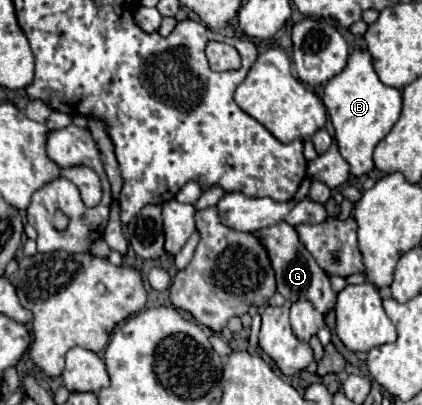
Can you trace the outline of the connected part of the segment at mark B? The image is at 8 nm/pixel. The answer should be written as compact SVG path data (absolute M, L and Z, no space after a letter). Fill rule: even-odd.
M355 48L349 58L347 66L341 74L333 76L325 84L323 104L327 106L329 118L335 128L335 138L339 142L341 154L349 160L351 174L363 176L373 170L373 148L387 136L393 124L401 116L401 90L393 86L385 86L373 70L373 60L367 50Z

